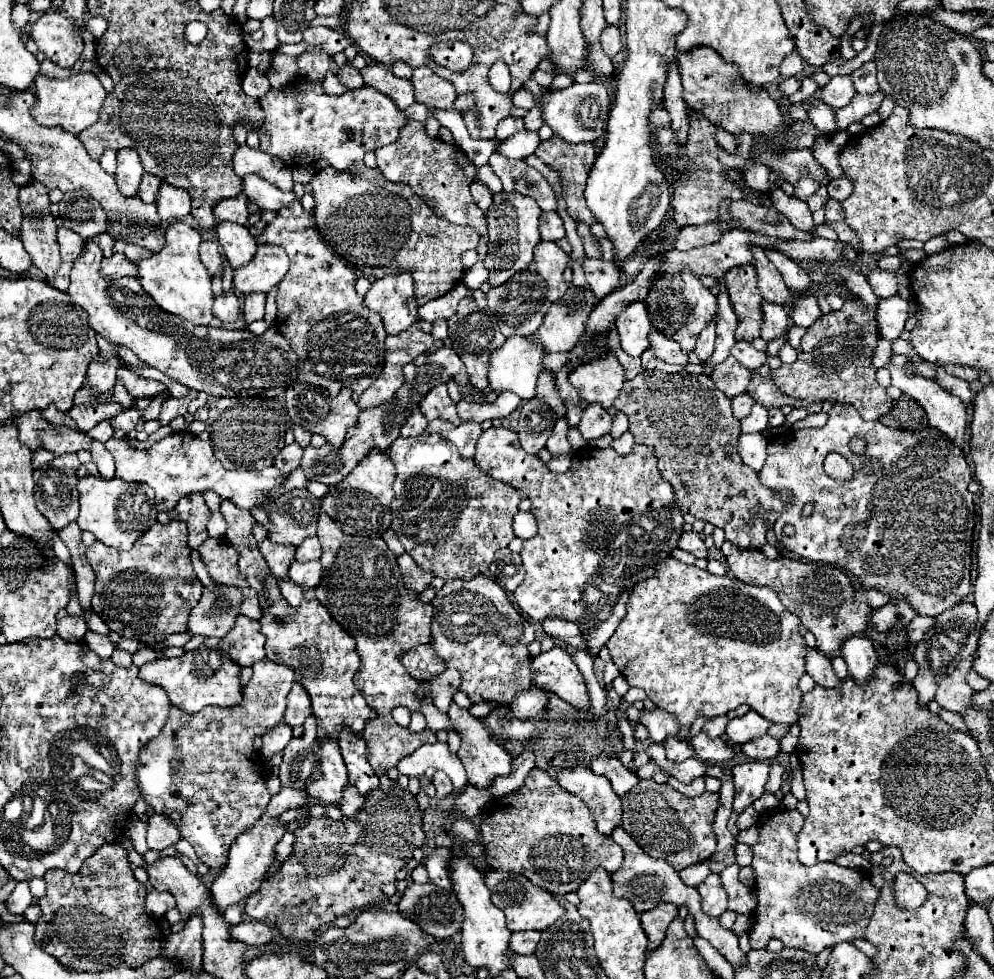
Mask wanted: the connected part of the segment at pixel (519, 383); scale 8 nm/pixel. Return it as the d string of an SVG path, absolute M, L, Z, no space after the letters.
M509 337L501 349L493 351L489 357L489 383L493 391L511 391L515 395L535 395L537 375L541 373L543 349L533 341L533 337Z

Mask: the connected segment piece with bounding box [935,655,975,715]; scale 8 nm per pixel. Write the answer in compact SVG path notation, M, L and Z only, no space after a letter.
M973 655L963 659L957 669L953 673L949 673L947 677L941 679L939 687L937 687L937 693L935 693L935 701L947 709L947 711L953 711L953 713L965 713L965 709L969 707L969 701L971 701L971 695L975 693L967 681L965 681L965 675L967 671L971 669L973 665Z

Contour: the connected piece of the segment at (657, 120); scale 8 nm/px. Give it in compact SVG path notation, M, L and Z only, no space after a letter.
M665 107L655 109L655 111L651 113L651 125L653 125L655 129L657 129L657 127L667 127L667 125L669 125L669 113L667 113Z

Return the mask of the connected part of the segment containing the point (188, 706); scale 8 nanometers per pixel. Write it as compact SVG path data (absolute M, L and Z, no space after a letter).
M207 639L199 649L185 653L177 659L155 659L145 663L139 669L139 679L159 685L167 691L171 703L183 713L197 713L207 705L233 707L241 703L241 685L239 685L241 667L229 661L229 655L219 647L219 639Z

